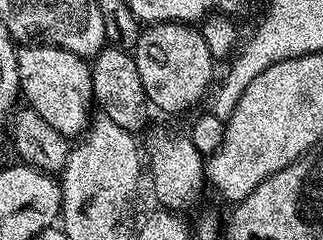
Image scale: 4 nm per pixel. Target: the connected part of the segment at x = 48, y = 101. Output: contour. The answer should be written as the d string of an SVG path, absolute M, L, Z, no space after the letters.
M32 41L21 46L16 52L18 61L18 77L20 78L20 95L27 106L38 113L46 122L58 129L58 133L69 137L79 137L88 129L94 115L94 100L91 87L91 66L89 60L80 55L70 53L61 47L54 47L47 41Z

